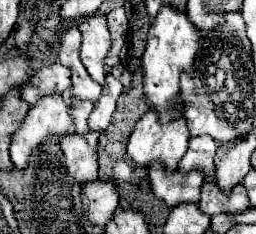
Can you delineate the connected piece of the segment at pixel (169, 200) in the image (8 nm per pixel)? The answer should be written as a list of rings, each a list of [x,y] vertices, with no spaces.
[[[154,162],[150,168],[150,186],[152,192],[166,202],[168,208],[184,202],[198,202],[200,200],[200,186],[202,186],[202,170],[190,172],[166,172],[162,162]]]

